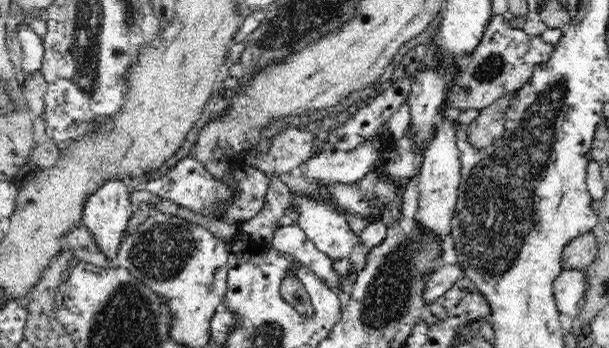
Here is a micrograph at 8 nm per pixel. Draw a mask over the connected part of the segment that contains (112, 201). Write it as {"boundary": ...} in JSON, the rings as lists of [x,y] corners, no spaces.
{"boundary":[[[109,181],[101,190],[95,192],[95,196],[91,196],[83,213],[83,227],[91,233],[91,238],[95,241],[97,249],[105,255],[108,264],[113,268],[117,268],[116,260],[119,249],[134,213],[135,208],[130,200],[129,192],[121,184],[121,181]]]}

